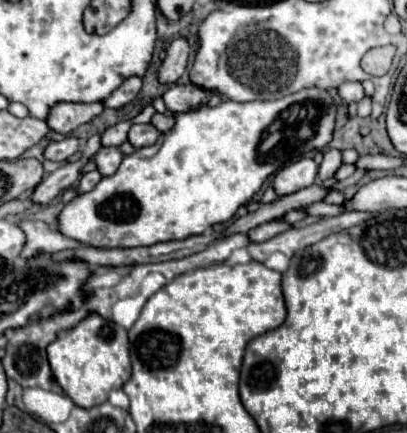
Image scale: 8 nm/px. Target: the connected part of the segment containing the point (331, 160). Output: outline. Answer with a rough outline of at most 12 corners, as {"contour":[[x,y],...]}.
{"contour":[[329,149],[319,165],[319,179],[331,179],[341,167],[341,151]]}

